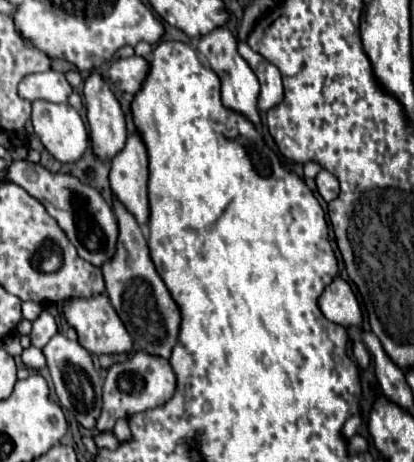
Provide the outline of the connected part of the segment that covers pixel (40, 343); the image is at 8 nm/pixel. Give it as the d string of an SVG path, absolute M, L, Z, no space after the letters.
M41 311L41 315L33 321L33 329L31 329L31 345L43 349L45 343L57 333L57 325L55 325L55 319L51 317L51 313L47 311Z

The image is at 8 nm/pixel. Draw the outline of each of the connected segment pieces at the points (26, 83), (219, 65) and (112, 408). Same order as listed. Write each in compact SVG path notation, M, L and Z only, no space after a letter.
M53 69L43 71L43 73L25 75L19 83L19 95L23 95L23 99L29 99L29 101L47 99L53 103L65 103L71 91L73 89L67 83L65 75Z
M223 25L213 29L211 33L203 35L197 39L197 51L201 53L201 57L207 61L207 65L219 75L221 79L221 99L223 103L233 109L239 111L243 115L247 115L255 125L259 123L259 113L257 113L257 97L259 97L259 81L255 79L255 73L251 71L251 67L245 63L245 59L237 53L237 39L235 35Z
M135 351L133 355L129 355L127 361L111 365L103 385L103 413L97 419L97 429L113 431L113 425L119 417L127 419L133 413L147 411L151 407L159 407L167 403L175 393L175 383L177 379L171 369L171 363L147 351Z

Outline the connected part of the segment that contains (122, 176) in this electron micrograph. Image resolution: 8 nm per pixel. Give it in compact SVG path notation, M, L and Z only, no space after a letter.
M139 131L131 133L125 141L125 147L111 159L111 191L119 201L135 215L135 219L145 225L149 219L149 201L147 201L147 149Z

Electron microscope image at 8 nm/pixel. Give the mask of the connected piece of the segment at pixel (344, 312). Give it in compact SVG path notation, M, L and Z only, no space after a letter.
M341 277L333 279L333 283L323 291L319 299L319 307L329 321L339 323L343 327L361 329L361 323L363 323L361 307L351 285L345 279Z

